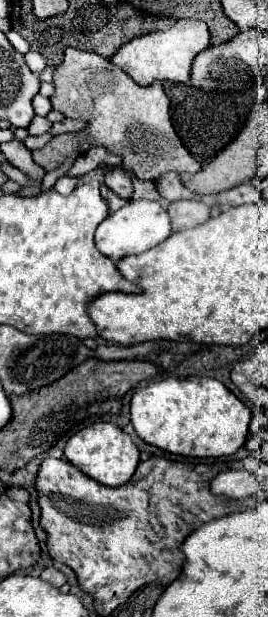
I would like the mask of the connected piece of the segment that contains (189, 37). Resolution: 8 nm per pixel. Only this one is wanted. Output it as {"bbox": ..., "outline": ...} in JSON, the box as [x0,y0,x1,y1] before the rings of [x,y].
{"bbox":[111,18,209,86],"outline":[[[187,18],[187,20],[177,20],[169,30],[159,30],[159,32],[151,32],[135,40],[129,40],[111,56],[111,62],[119,66],[123,72],[127,72],[141,86],[149,86],[153,80],[187,82],[191,60],[207,46],[209,46],[207,24],[195,18]]]}

